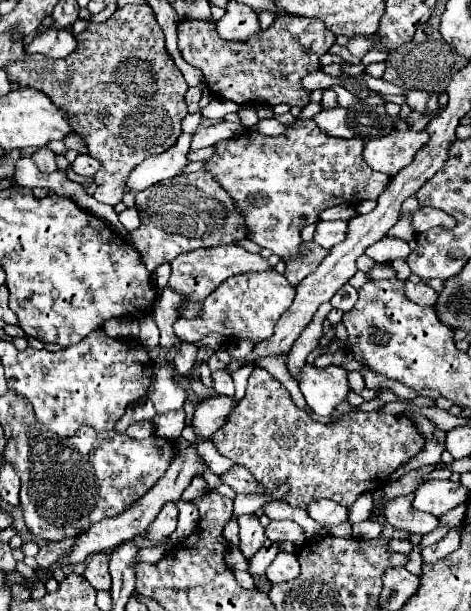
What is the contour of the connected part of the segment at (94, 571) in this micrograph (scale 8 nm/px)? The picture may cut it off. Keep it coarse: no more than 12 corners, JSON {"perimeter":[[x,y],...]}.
{"perimeter":[[107,553],[91,555],[85,579],[97,591],[111,589]]}

